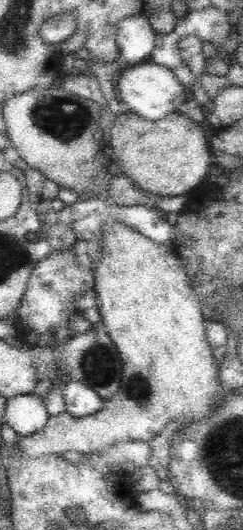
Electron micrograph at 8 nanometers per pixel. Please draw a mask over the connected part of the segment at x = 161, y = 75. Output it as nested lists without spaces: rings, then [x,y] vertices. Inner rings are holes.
[[[153,61],[124,65],[118,71],[115,81],[117,94],[124,110],[133,111],[145,120],[153,120],[153,122],[178,112],[177,106],[191,98],[190,93],[179,83],[179,79],[171,69],[155,64]]]

